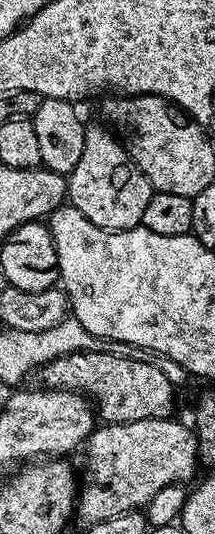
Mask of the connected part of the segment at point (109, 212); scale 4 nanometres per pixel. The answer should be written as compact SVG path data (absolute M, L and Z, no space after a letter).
M98 126L87 127L81 161L77 161L77 169L67 176L67 197L70 206L89 217L93 225L104 231L127 231L142 224L145 205L149 205L153 188L131 160L126 146L106 126Z

